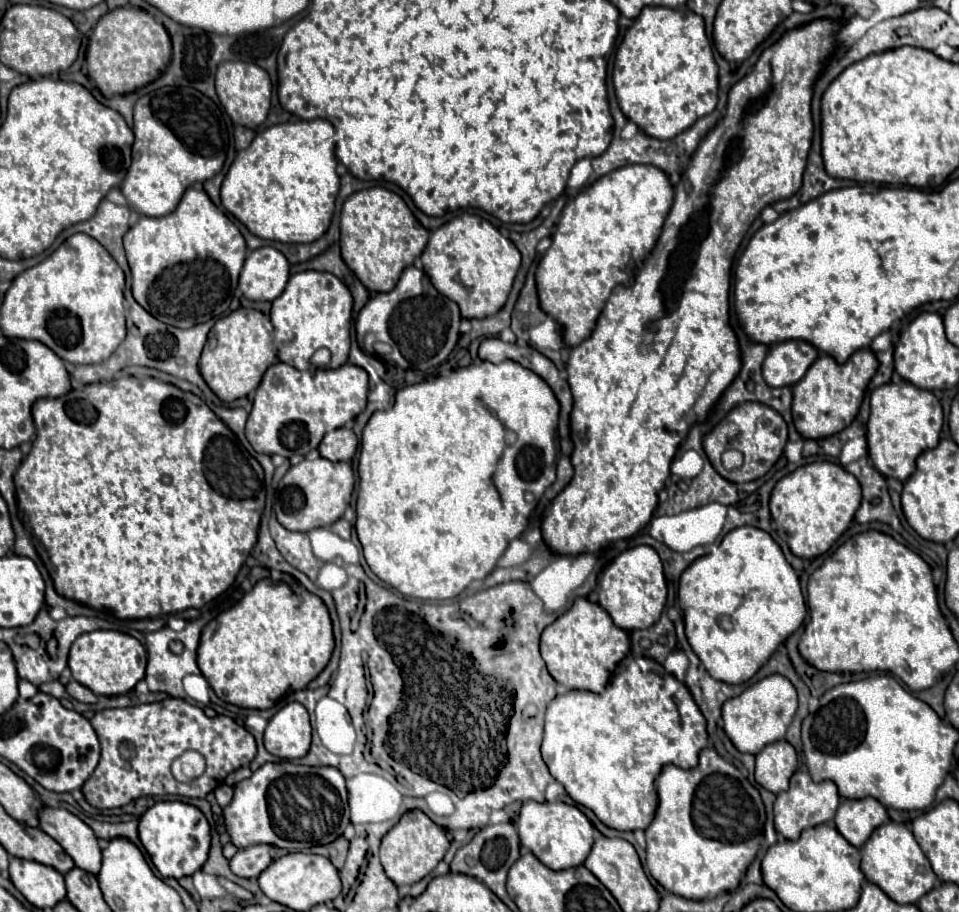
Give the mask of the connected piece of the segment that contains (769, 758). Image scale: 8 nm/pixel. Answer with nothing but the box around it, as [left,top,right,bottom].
[755,739,797,793]

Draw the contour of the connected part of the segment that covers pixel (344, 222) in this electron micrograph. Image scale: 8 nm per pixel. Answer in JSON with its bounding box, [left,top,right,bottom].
[340,187,429,293]

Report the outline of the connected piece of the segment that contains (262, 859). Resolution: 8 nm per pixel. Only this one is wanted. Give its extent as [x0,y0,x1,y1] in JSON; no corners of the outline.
[229,845,273,879]

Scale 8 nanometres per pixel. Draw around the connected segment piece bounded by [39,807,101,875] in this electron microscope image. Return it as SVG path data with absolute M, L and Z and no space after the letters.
M45 807L39 813L41 829L53 837L73 859L75 867L97 875L101 869L101 849L95 833L73 813L61 807Z

